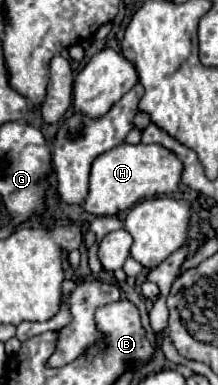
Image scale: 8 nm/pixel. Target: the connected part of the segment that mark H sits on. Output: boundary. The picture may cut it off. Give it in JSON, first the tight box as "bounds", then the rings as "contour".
{"bounds":[85,143,183,215],"contour":[[[137,143],[137,145],[117,145],[107,153],[99,155],[91,167],[89,195],[85,199],[85,211],[93,215],[117,215],[141,199],[155,195],[175,193],[181,181],[183,163],[177,155],[159,143]]]}

